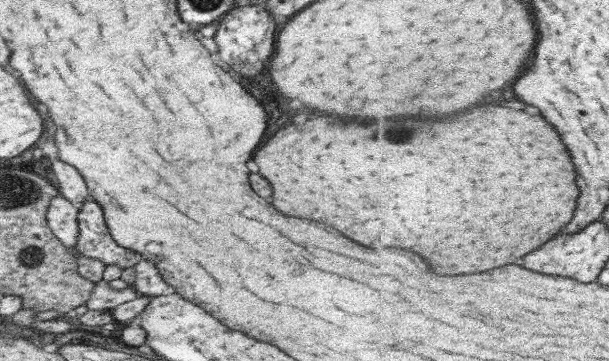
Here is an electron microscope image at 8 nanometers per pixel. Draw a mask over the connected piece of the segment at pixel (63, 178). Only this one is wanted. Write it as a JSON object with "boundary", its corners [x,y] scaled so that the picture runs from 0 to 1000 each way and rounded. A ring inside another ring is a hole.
{"boundary":[[[89,446],[82,468],[89,479],[97,540],[110,551],[117,565],[126,568],[130,579],[136,557],[148,548],[141,518],[138,518],[135,490],[125,479],[125,468],[118,468],[115,457],[105,457],[99,446]]]}

